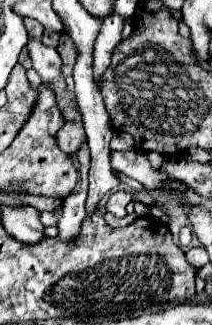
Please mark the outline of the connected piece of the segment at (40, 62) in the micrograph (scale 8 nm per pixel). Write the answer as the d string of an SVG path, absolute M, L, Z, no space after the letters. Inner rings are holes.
M29 36L27 50L29 50L29 58L33 62L33 68L43 78L43 84L53 88L53 92L57 96L57 102L59 102L59 106L63 110L65 120L67 122L81 120L79 110L75 108L75 104L73 104L73 100L71 100L69 92L67 92L67 84L65 84L65 78L61 74L61 58L59 58L57 48L45 46L41 40Z

